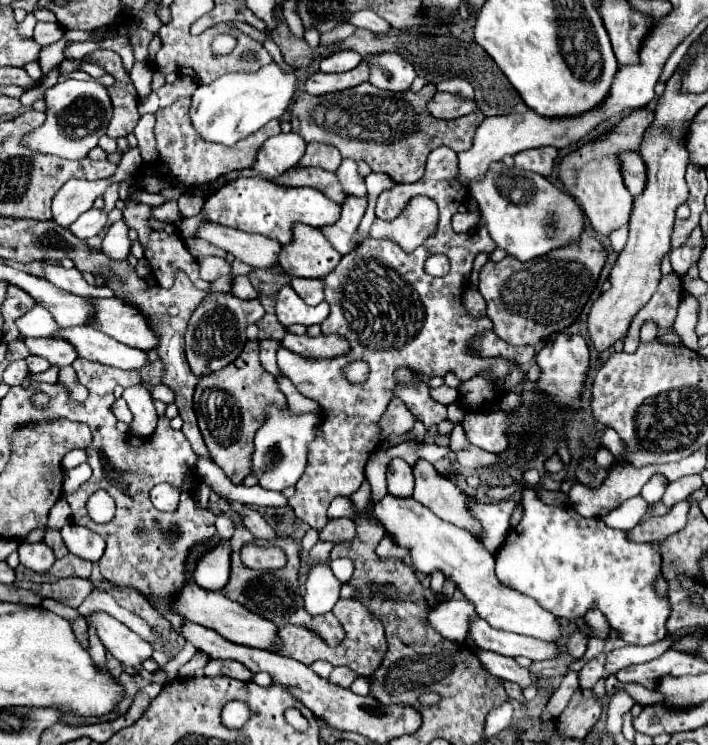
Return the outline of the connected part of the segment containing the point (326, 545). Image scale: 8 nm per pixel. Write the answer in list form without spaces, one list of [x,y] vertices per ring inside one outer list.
[[[318,542],[318,544],[310,550],[310,558],[312,558],[314,562],[328,562],[328,554],[330,554],[332,546],[334,546],[334,544],[330,544],[330,542]]]

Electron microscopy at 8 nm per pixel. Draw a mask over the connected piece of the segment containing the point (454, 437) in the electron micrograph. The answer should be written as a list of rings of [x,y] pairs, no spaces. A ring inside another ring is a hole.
[[[456,424],[456,426],[454,426],[454,430],[452,430],[452,434],[450,434],[450,450],[460,452],[460,450],[464,450],[466,446],[468,446],[466,432],[464,432],[462,424]]]

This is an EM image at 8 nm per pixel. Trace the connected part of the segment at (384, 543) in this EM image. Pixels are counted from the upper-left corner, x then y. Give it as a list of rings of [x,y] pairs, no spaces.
[[[386,536],[386,538],[380,540],[380,544],[378,544],[378,548],[376,548],[376,554],[378,554],[380,558],[400,558],[400,560],[404,560],[408,552],[406,552],[404,548],[398,548],[398,546]]]

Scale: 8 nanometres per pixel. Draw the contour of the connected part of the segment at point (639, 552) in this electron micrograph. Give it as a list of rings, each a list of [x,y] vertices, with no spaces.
[[[514,482],[514,486],[516,486],[516,490],[522,492],[524,518],[522,518],[522,522],[520,522],[516,528],[510,530],[506,542],[502,544],[502,548],[500,548],[498,554],[496,554],[496,576],[500,576],[500,582],[506,584],[506,586],[514,586],[514,588],[520,590],[522,594],[534,598],[542,608],[550,610],[554,616],[560,616],[560,618],[566,618],[566,620],[574,620],[574,618],[578,618],[578,616],[584,616],[584,614],[588,612],[588,608],[598,606],[598,608],[604,612],[604,616],[608,618],[610,628],[618,630],[618,632],[622,634],[622,638],[624,638],[628,644],[642,644],[642,646],[644,646],[644,644],[654,644],[654,642],[662,640],[662,638],[666,636],[666,626],[664,626],[664,624],[666,624],[666,618],[668,618],[668,614],[670,614],[670,604],[668,604],[668,598],[662,598],[662,596],[658,596],[658,594],[654,592],[654,580],[656,580],[656,576],[660,574],[660,564],[662,564],[662,558],[658,556],[658,552],[654,552],[648,544],[636,544],[636,542],[626,540],[626,536],[624,536],[622,530],[612,530],[612,528],[608,528],[600,518],[584,518],[584,516],[580,516],[572,506],[566,508],[566,506],[548,506],[548,504],[544,504],[544,502],[538,498],[536,490],[530,488],[530,486],[526,486],[524,482]]]

